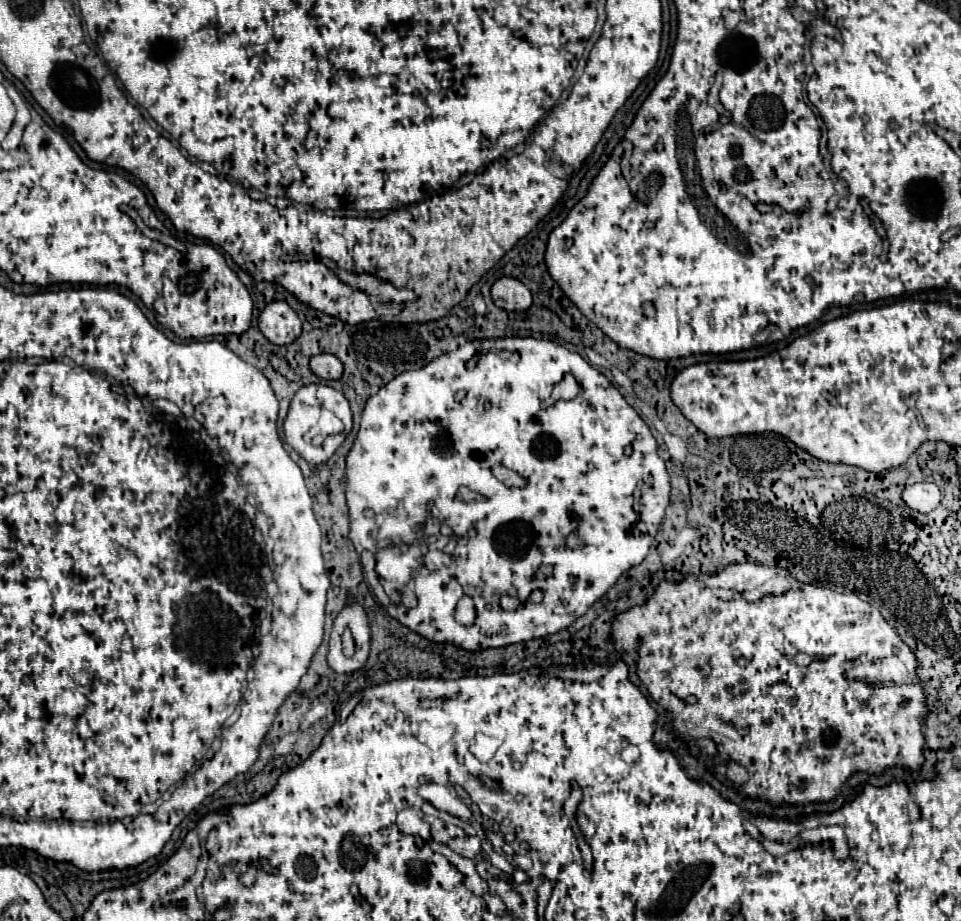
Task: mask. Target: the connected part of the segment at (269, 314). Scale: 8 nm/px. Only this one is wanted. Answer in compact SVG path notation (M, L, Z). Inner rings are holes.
M271 302L259 314L259 330L271 344L291 344L301 336L301 320L287 302Z

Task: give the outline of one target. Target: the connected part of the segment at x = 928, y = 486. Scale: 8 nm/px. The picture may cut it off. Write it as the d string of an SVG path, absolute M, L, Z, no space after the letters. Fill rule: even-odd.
M919 482L902 492L902 499L913 510L927 514L941 503L941 491L934 482Z

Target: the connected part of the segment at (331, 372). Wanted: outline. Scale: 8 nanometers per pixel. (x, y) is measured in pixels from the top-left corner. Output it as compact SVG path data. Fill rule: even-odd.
M319 354L311 358L311 370L323 380L339 380L343 374L343 364L333 354Z

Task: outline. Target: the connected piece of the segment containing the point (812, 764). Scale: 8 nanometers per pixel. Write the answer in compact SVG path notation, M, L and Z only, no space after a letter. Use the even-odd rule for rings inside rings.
M743 562L743 564L729 564L725 570L715 572L715 574L685 576L679 582L677 580L661 580L657 584L655 592L647 598L647 602L643 606L633 606L633 608L621 612L613 620L613 624L611 624L611 646L617 652L623 650L625 654L629 654L637 662L637 678L641 680L641 684L647 686L649 696L671 714L671 722L666 725L666 728L673 730L676 736L680 736L680 734L705 734L705 738L715 740L723 763L718 764L718 767L717 765L708 764L708 770L717 774L721 781L725 781L723 774L726 774L726 779L729 782L738 786L744 785L749 780L748 772L745 767L736 762L743 758L745 748L749 744L755 744L755 742L765 742L767 746L769 744L773 746L771 752L775 752L775 764L771 764L771 766L775 766L775 770L783 770L783 776L771 778L771 786L739 787L738 792L745 798L753 798L753 800L761 798L761 800L765 800L765 802L769 802L773 806L777 806L777 804L787 804L787 806L795 806L795 804L827 804L827 802L837 798L837 794L841 792L845 782L857 772L865 772L869 776L879 776L887 768L893 768L893 766L901 766L905 772L919 772L923 768L923 762L925 762L923 752L925 752L925 744L927 744L925 734L923 734L923 718L929 714L929 710L927 710L927 694L925 694L923 686L919 684L917 676L919 662L917 662L913 650L901 640L899 632L895 628L891 628L891 624L881 616L881 612L877 608L873 608L869 602L863 602L853 592L851 594L839 594L839 592L833 592L833 590L829 590L825 586L803 584L803 582L795 580L789 574L789 570L785 570L783 592L775 590L773 594L763 594L761 596L761 588L773 588L769 582L777 576L777 572L779 572L779 568L775 568L775 566ZM847 679L849 681L866 680L874 686L884 682L889 682L889 684L879 686L875 690L875 688L867 686L865 682L849 684Z

